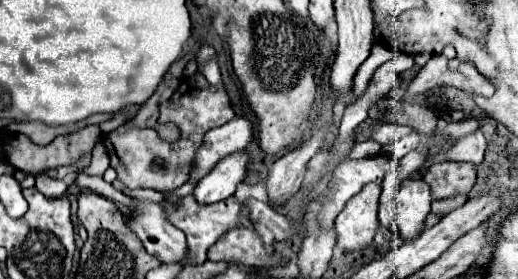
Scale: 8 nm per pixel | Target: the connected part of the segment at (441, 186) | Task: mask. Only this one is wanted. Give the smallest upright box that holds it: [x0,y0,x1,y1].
[420,162,476,198]

